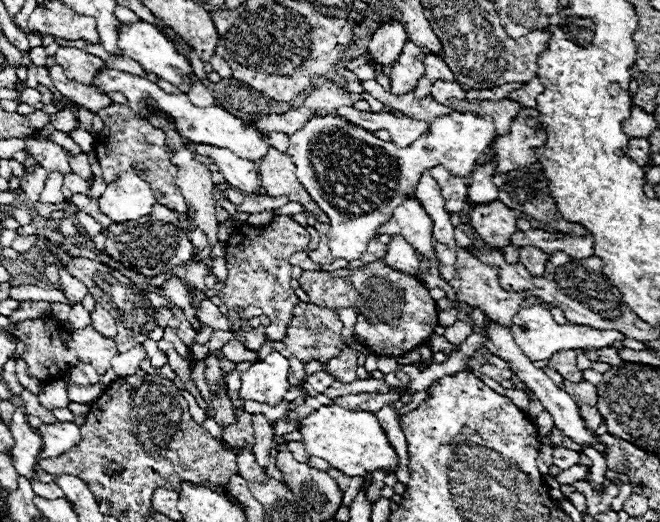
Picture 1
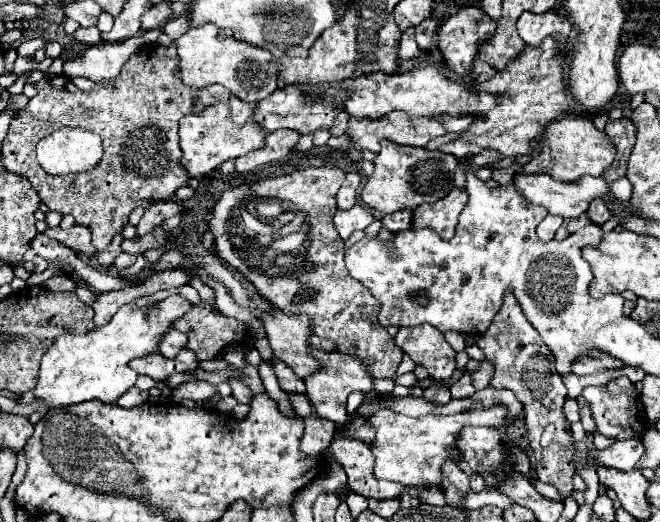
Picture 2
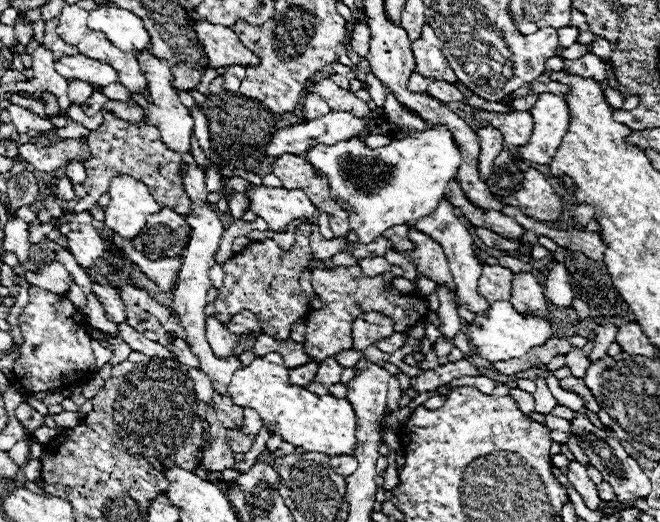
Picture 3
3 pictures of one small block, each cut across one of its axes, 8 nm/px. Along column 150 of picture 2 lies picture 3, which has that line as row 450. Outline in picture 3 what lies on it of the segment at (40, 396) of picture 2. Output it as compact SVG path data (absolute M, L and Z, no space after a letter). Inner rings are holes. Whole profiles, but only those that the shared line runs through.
M278 352L266 356L256 356L248 366L234 372L228 386L232 402L240 408L252 408L260 414L262 424L272 432L282 436L284 442L304 448L306 452L322 452L328 456L354 454L356 446L356 416L348 400L338 400L330 394L318 396L302 386L292 386L288 378L288 368Z

